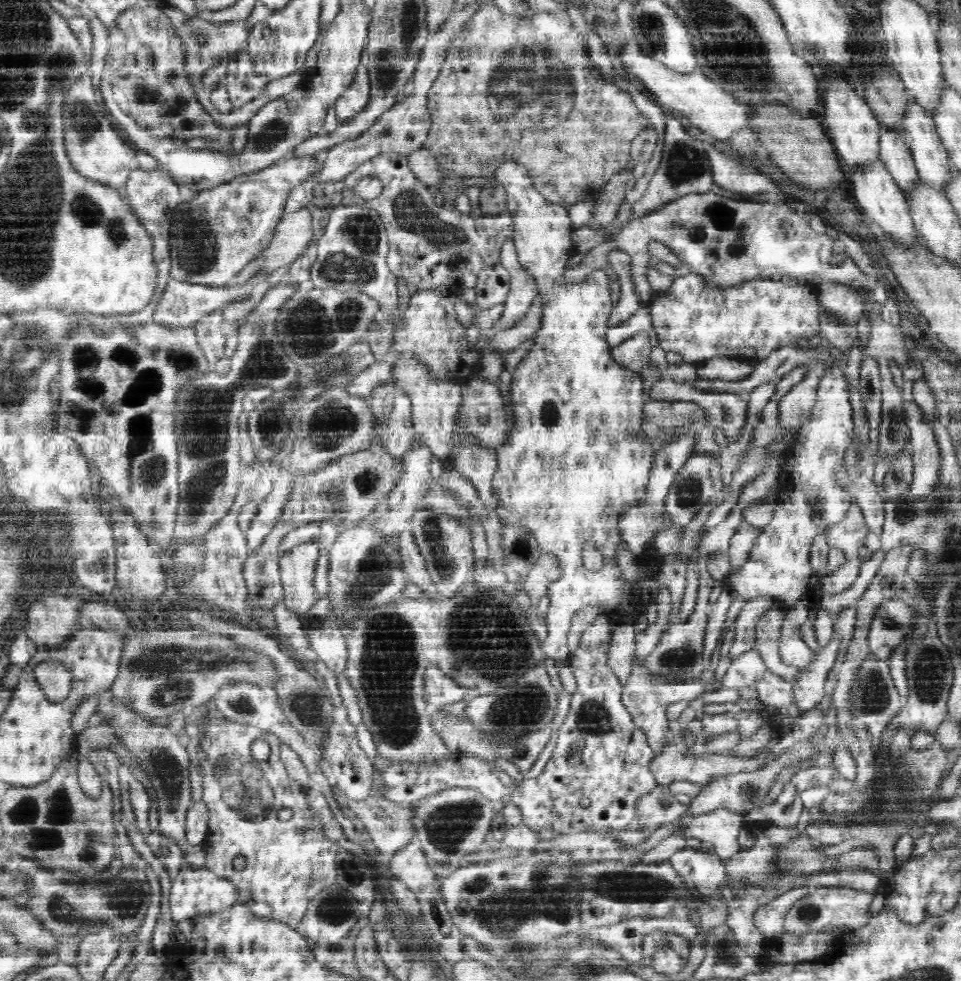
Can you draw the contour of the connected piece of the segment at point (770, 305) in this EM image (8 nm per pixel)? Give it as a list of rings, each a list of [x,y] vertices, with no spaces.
[[[681,271],[674,278],[672,286],[650,302],[649,313],[654,329],[659,336],[659,346],[664,351],[680,353],[684,362],[700,365],[707,359],[732,356],[759,363],[766,361],[777,349],[800,342],[815,340],[822,334],[820,326],[820,301],[811,288],[806,286],[786,286],[780,278],[750,278],[744,282],[732,282],[723,286],[720,282],[711,282],[703,274]]]

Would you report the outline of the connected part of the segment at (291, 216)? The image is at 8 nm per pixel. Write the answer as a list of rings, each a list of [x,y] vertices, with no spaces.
[[[305,207],[285,212],[277,226],[276,240],[250,264],[249,269],[257,271],[257,267],[263,266],[277,269],[301,255],[313,238],[311,211],[311,207]]]

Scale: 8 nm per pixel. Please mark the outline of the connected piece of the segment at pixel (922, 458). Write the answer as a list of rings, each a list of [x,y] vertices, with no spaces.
[[[917,404],[908,405],[908,426],[912,438],[914,452],[914,478],[910,484],[910,492],[920,496],[932,490],[932,482],[936,482],[936,466],[940,462],[940,452],[936,450],[935,436],[932,428],[924,422],[922,409]]]

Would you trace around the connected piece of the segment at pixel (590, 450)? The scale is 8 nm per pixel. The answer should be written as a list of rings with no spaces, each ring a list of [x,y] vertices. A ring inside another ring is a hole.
[[[517,160],[499,164],[496,179],[508,191],[508,213],[512,214],[514,219],[512,239],[518,259],[520,264],[536,277],[540,285],[539,292],[545,296],[547,307],[542,327],[533,337],[535,343],[532,349],[520,360],[513,372],[511,397],[515,423],[511,437],[495,451],[488,451],[480,449],[474,438],[461,434],[457,439],[459,446],[456,446],[453,454],[454,470],[472,482],[485,507],[497,508],[498,500],[492,491],[496,488],[502,502],[498,516],[506,522],[527,524],[537,536],[540,554],[552,556],[556,564],[556,578],[550,578],[546,586],[549,606],[545,622],[548,633],[541,648],[544,656],[555,659],[557,663],[567,663],[572,654],[566,647],[567,634],[575,614],[582,609],[598,609],[598,614],[603,614],[616,624],[644,623],[643,614],[650,603],[656,602],[661,587],[670,589],[666,583],[658,584],[659,574],[662,573],[662,557],[656,555],[652,540],[658,532],[676,526],[676,530],[684,530],[683,536],[688,538],[687,542],[700,550],[700,542],[704,542],[709,531],[709,518],[700,518],[700,522],[675,522],[675,519],[667,514],[664,504],[652,514],[658,520],[653,520],[656,526],[652,528],[652,532],[656,534],[650,534],[650,544],[646,543],[642,550],[636,551],[631,550],[631,546],[624,542],[623,530],[620,530],[622,514],[628,514],[632,509],[648,508],[650,494],[647,490],[650,489],[652,467],[660,447],[650,443],[642,429],[642,377],[635,370],[629,370],[628,366],[616,362],[611,343],[607,339],[613,310],[608,278],[602,269],[598,269],[576,284],[562,285],[560,278],[564,272],[564,264],[574,249],[571,236],[576,229],[571,224],[569,213],[562,206],[549,204],[541,197],[533,186],[526,165]],[[588,541],[594,541],[603,554],[600,570],[588,570],[588,567],[583,565],[581,552]],[[618,556],[632,557],[632,565],[638,567],[638,572],[624,574],[623,567],[618,566],[622,564],[622,558]],[[654,580],[656,586],[651,590],[648,584]]]

